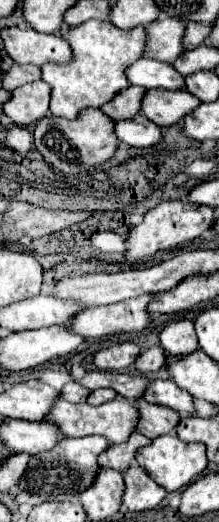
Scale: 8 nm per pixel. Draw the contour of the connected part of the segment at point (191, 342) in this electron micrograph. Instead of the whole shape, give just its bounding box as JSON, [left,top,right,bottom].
[160,320,198,363]

